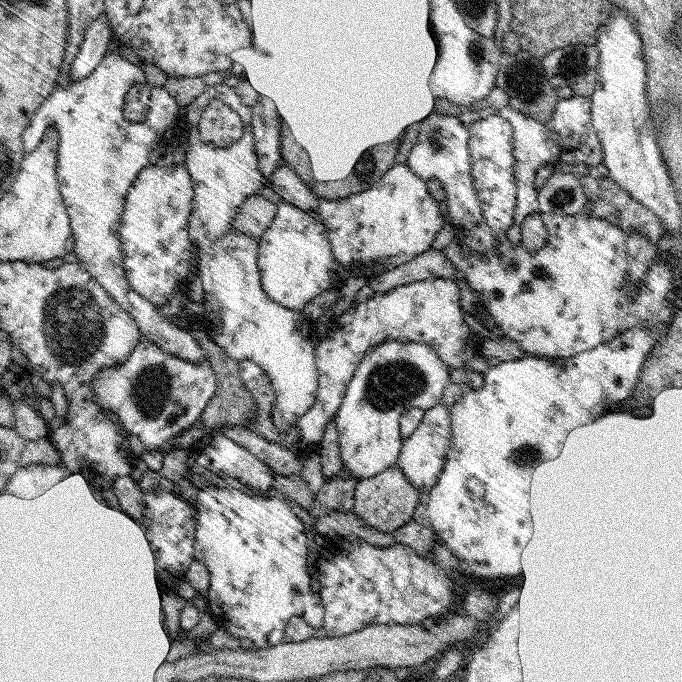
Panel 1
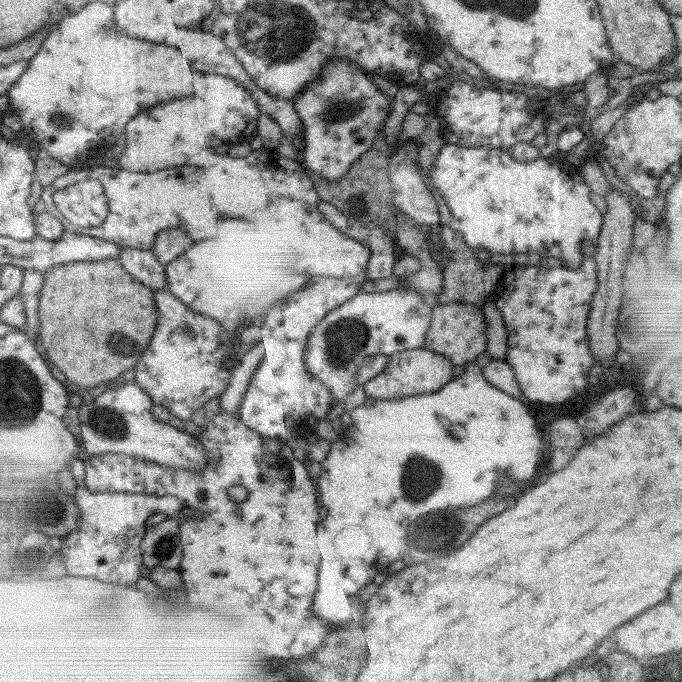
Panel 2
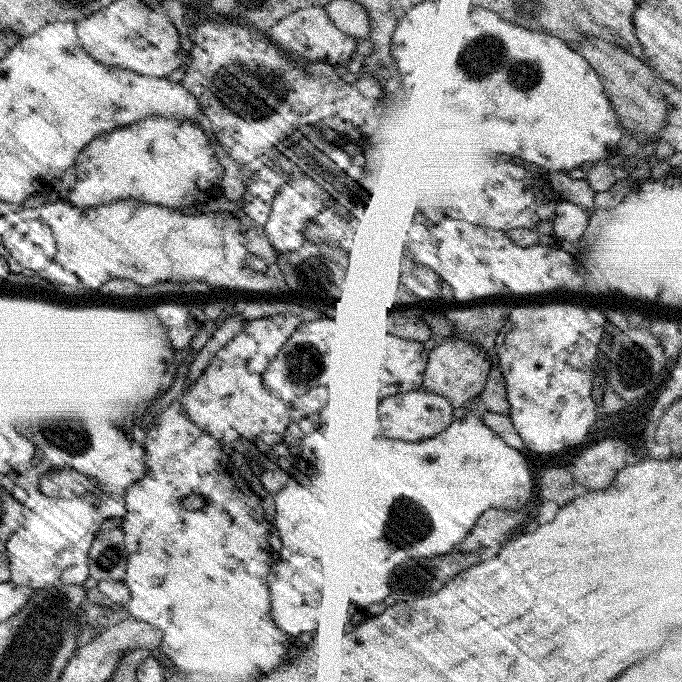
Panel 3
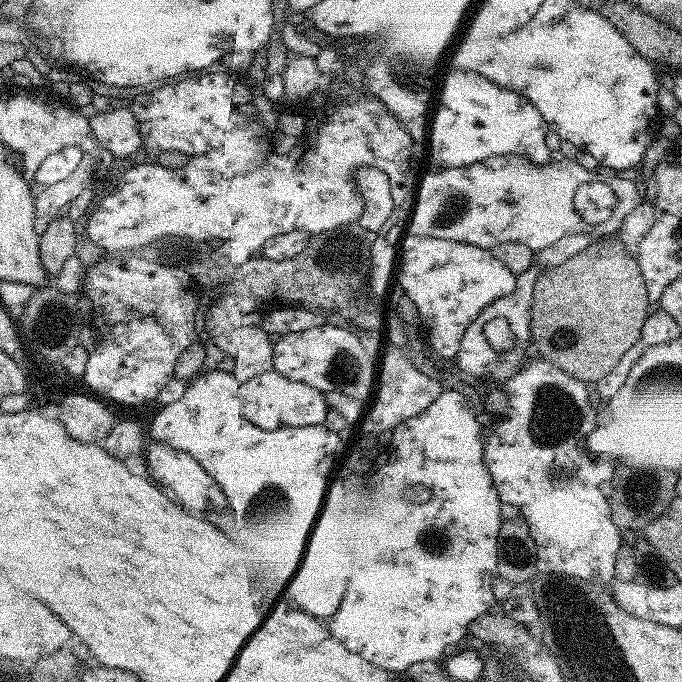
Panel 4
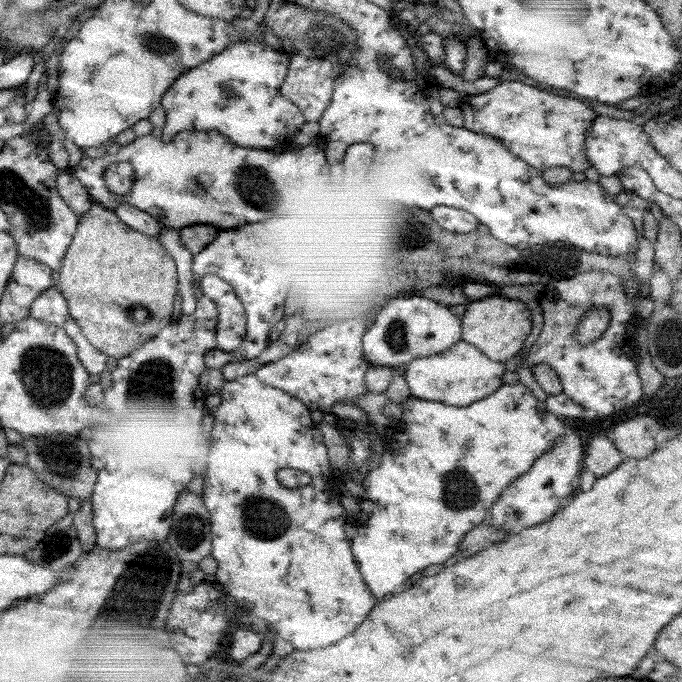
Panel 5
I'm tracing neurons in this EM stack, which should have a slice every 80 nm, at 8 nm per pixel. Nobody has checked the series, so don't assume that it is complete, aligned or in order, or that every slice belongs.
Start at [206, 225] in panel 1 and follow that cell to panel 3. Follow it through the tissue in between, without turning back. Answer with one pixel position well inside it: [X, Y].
[131, 241]

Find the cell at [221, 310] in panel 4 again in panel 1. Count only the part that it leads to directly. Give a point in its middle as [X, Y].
[386, 502]

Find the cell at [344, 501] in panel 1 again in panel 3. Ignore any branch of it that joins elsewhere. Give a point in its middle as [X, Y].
[322, 278]

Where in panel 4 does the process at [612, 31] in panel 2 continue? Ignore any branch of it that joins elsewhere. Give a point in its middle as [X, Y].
[50, 12]

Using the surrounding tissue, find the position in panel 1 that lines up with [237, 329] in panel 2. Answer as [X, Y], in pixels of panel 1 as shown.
[349, 273]

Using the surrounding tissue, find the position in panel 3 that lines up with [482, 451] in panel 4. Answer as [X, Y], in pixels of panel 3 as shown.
[137, 462]

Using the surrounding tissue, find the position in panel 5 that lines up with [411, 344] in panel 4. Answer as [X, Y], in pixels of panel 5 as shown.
[293, 326]

